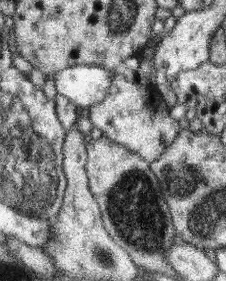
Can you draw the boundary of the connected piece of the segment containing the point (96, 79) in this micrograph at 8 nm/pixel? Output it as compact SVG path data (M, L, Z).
M85 63L67 68L55 76L57 91L86 111L109 97L116 71Z

